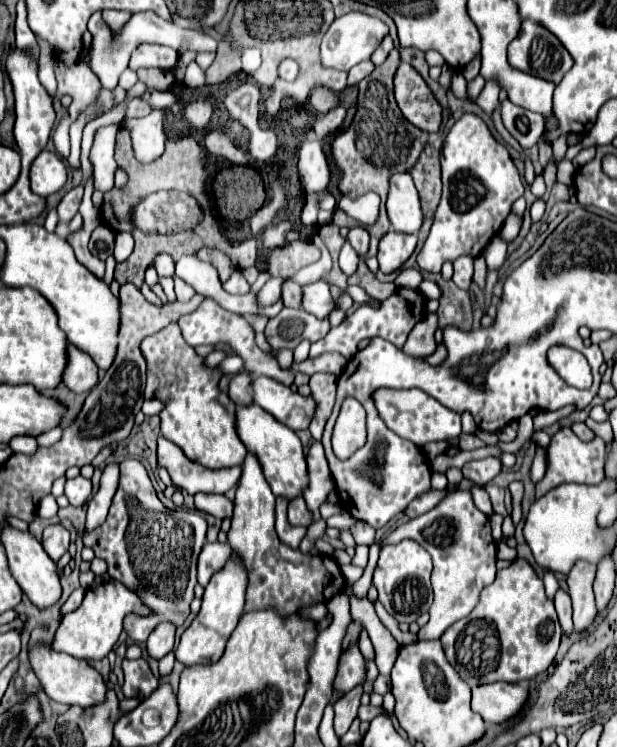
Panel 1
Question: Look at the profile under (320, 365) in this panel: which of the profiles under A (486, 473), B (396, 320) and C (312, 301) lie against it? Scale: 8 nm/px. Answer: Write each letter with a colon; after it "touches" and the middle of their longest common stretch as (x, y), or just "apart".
A: apart
B: touches (330, 351)
C: apart

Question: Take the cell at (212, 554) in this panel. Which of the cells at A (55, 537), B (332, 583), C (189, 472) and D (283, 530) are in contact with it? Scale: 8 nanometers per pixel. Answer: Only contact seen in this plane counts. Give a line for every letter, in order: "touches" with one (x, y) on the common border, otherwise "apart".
A: apart
B: touches (230, 547)
C: apart
D: apart

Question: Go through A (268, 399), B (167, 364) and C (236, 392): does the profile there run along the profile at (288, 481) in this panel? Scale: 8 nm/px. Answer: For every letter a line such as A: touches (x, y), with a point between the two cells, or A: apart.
A: touches (275, 417)
B: touches (237, 432)
C: touches (246, 405)

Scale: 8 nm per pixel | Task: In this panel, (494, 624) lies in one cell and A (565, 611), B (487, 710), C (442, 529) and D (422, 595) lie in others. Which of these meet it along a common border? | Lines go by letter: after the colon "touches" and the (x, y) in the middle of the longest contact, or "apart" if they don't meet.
A: touches (557, 617)
B: touches (500, 681)
C: touches (472, 609)
D: apart

